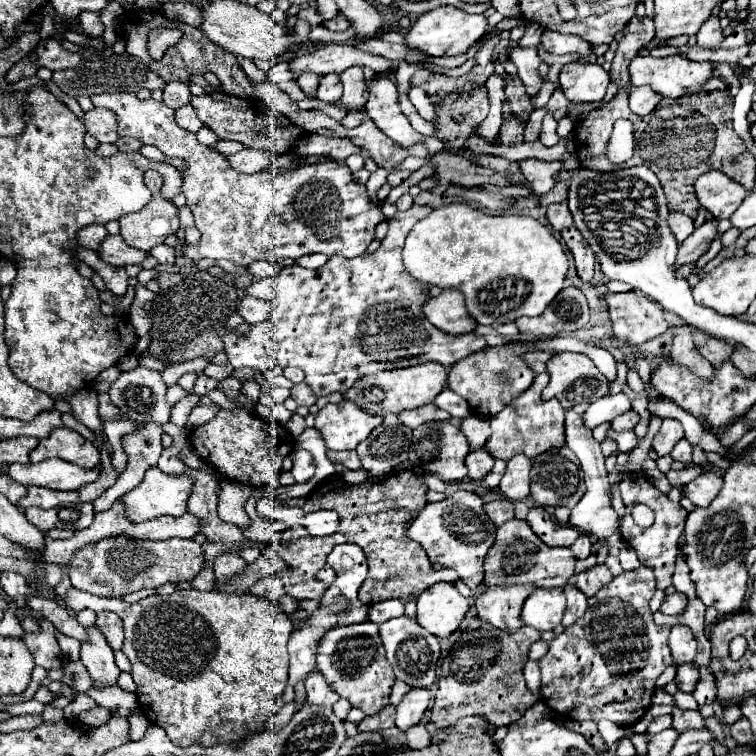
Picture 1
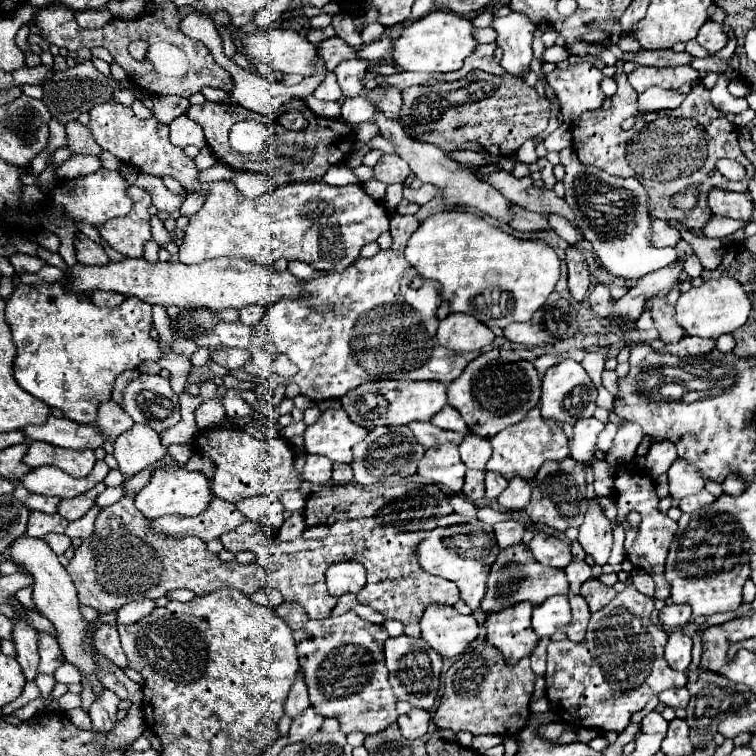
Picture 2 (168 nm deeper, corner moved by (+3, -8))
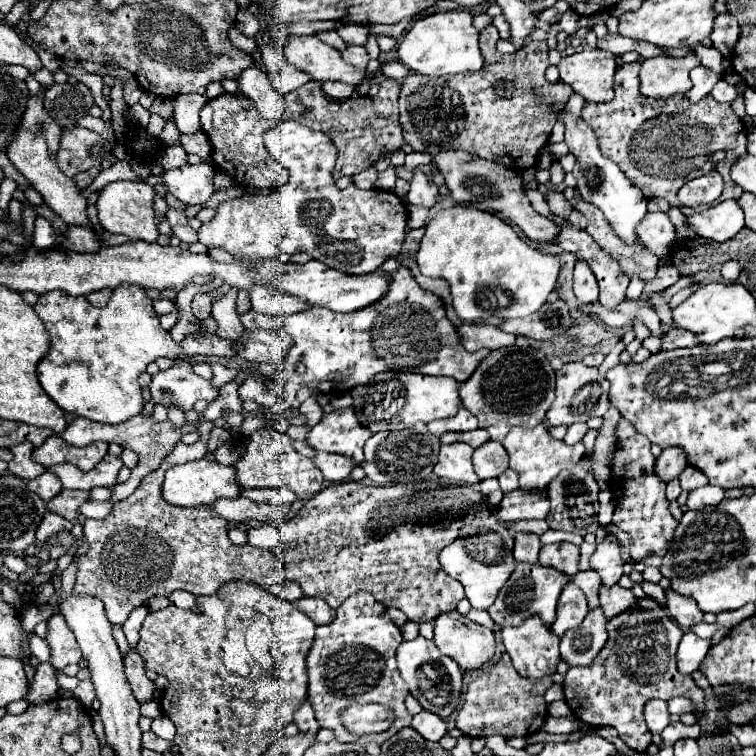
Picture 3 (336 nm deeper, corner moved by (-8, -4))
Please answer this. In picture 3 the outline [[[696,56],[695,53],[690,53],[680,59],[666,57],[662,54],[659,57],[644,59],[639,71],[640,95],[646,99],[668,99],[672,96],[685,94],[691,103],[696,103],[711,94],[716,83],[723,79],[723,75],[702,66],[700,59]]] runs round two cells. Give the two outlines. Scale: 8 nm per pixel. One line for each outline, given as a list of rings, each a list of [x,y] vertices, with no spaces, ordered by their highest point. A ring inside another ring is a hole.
[[[690,53],[680,59],[662,54],[644,59],[639,71],[640,95],[646,99],[668,99],[690,91],[690,70],[701,65],[696,56]]]
[[[702,65],[691,69],[689,74],[693,87],[691,87],[690,91],[687,91],[685,95],[691,103],[696,103],[706,97],[706,95],[711,94],[716,83],[723,79],[723,75],[716,73],[716,71],[710,71],[710,69]]]

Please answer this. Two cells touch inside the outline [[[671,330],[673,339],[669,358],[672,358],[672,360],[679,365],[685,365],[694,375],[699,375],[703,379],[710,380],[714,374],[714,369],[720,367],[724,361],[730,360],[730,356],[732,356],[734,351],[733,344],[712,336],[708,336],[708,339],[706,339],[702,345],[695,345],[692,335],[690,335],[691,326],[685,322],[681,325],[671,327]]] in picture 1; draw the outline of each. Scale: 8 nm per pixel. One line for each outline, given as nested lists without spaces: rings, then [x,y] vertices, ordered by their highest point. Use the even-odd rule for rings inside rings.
[[[683,322],[671,327],[673,339],[669,358],[679,365],[685,365],[694,375],[708,379],[714,374],[714,366],[696,350],[691,334],[691,326]]]
[[[712,336],[707,338],[702,345],[695,345],[696,350],[704,359],[707,359],[714,368],[720,367],[724,361],[730,360],[730,356],[734,351],[733,344]]]

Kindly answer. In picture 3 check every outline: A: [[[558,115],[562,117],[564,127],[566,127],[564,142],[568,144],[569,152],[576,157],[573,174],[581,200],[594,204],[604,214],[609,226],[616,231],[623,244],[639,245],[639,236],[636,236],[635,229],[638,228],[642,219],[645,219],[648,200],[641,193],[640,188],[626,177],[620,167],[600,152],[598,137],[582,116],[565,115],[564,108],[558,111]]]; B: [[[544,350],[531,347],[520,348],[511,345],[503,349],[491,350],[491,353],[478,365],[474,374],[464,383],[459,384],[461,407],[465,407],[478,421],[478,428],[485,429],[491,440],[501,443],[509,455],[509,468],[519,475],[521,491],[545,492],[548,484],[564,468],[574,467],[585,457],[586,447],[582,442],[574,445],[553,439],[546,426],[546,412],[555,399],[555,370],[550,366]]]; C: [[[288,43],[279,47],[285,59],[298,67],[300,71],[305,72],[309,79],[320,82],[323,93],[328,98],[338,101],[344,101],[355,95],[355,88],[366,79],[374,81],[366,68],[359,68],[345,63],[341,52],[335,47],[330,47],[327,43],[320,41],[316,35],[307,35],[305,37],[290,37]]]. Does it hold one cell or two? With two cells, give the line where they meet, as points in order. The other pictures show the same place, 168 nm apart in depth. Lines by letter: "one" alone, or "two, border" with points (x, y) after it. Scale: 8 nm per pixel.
A: one
B: two, border (545, 423), (540, 422), (533, 427), (515, 425), (503, 438), (502, 443)
C: two, border (321, 84), (326, 80), (338, 80), (352, 84), (355, 87)

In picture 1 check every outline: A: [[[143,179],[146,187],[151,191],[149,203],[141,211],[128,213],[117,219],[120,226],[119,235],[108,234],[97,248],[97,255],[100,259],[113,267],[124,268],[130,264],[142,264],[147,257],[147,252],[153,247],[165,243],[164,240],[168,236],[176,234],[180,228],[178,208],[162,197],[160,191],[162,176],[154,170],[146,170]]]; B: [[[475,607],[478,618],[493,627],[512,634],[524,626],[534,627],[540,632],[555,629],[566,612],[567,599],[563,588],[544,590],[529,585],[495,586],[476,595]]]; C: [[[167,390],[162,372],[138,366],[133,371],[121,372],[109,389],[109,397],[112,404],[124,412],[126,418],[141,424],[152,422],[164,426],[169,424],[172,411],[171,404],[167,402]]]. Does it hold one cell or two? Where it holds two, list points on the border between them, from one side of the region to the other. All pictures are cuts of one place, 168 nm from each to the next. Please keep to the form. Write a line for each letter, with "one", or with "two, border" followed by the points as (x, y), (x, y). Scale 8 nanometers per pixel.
A: two, border (119, 233), (120, 237), (127, 244), (146, 252)
B: two, border (534, 588), (521, 606), (520, 617), (525, 625)
C: one

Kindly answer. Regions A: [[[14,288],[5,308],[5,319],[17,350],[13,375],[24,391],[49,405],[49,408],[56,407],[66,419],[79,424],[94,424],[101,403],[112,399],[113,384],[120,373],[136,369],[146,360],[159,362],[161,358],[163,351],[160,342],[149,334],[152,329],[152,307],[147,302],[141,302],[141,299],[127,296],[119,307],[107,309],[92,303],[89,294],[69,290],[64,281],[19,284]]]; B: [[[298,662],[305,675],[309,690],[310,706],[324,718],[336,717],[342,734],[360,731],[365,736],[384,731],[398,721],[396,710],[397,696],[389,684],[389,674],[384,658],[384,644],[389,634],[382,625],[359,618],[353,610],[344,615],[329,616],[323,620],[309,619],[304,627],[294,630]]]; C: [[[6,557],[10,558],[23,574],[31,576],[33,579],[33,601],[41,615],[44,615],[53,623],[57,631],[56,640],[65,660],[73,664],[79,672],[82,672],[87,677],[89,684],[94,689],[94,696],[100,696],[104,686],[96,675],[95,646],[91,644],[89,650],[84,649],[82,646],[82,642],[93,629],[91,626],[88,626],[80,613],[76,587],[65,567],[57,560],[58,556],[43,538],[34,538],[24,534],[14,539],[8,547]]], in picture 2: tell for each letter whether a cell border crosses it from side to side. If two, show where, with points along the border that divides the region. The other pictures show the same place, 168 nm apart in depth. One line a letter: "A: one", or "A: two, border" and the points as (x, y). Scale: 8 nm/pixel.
A: one
B: one
C: one

